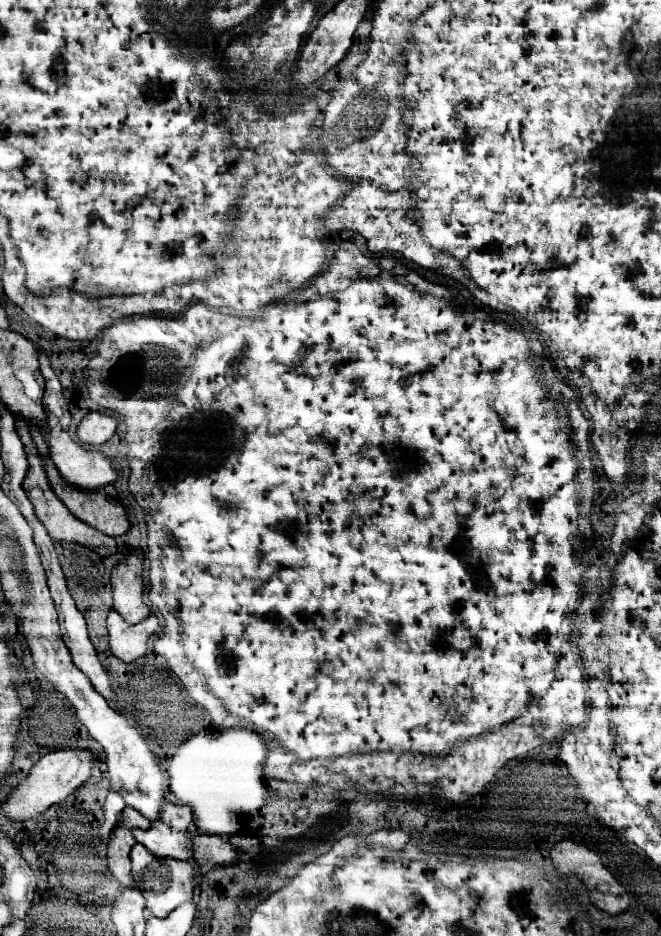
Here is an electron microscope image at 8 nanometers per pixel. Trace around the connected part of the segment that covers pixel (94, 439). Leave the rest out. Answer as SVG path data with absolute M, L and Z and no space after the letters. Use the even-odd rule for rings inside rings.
M92 411L80 421L78 437L80 437L80 441L90 443L90 445L102 445L104 441L108 441L114 435L116 425L118 423L116 423L114 417Z

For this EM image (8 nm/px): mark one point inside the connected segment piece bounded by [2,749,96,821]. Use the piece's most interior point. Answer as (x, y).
(56, 775)

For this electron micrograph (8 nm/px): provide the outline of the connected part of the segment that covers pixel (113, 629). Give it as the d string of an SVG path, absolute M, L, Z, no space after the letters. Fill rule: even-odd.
M114 609L108 613L108 633L110 649L124 663L132 663L146 653L148 639L162 631L156 615L150 615L146 621L130 625Z

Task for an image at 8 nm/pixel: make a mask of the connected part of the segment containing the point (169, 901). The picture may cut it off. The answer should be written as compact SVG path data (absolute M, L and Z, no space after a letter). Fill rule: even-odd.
M136 843L136 847L132 847L130 861L132 861L132 875L136 881L136 887L144 895L146 907L150 909L152 915L166 917L178 905L192 901L194 889L198 887L198 877L190 863L178 863L176 859L158 859L150 851L146 851L146 847L142 847L140 843Z

